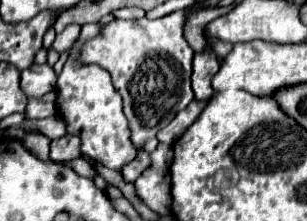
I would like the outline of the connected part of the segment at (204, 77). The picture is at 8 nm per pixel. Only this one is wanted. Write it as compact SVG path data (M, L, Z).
M207 46L203 54L195 54L193 76L191 76L195 100L209 100L213 96L211 78L217 74L217 70L219 70L219 60L215 58L215 54L211 54L211 46Z

